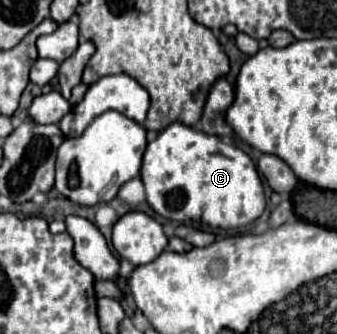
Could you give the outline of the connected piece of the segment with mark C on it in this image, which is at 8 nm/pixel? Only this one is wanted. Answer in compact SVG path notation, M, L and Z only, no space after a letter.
M179 122L167 126L147 144L141 180L149 206L171 220L193 220L211 228L239 228L265 210L265 194L253 160L237 146Z

